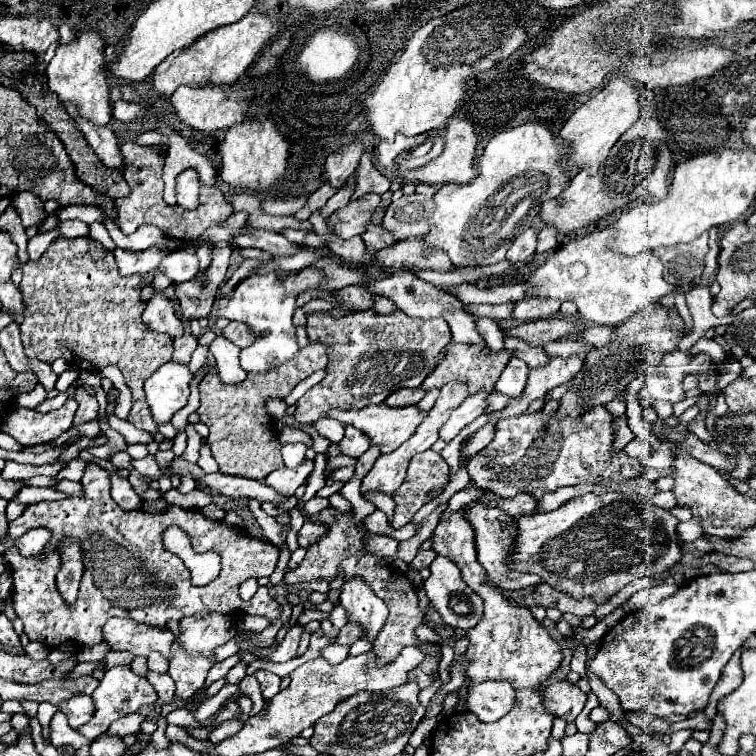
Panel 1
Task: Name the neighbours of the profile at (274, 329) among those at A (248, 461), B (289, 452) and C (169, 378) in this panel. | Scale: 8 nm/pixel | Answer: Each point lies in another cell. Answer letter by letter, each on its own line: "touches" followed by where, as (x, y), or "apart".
A: touches (276, 366)
B: apart
C: apart

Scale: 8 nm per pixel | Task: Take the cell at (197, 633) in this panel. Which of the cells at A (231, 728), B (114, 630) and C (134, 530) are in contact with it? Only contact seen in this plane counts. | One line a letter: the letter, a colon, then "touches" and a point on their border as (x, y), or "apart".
A: apart
B: touches (170, 649)
C: touches (207, 614)

